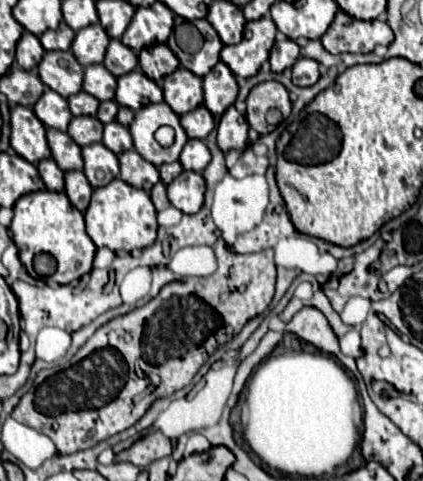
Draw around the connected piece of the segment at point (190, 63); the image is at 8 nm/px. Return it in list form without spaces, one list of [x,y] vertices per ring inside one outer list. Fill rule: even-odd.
[[[193,20],[193,24],[197,26],[197,30],[201,32],[205,44],[197,54],[187,54],[181,48],[171,48],[175,52],[175,56],[179,58],[181,66],[187,68],[189,72],[193,72],[195,76],[203,78],[217,62],[219,62],[219,52],[223,48],[223,42],[219,40],[217,32],[213,30],[213,26],[207,20]]]

